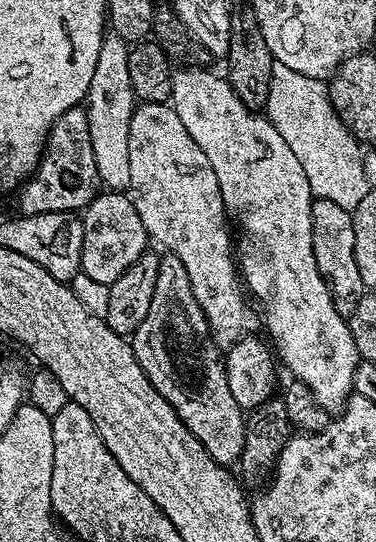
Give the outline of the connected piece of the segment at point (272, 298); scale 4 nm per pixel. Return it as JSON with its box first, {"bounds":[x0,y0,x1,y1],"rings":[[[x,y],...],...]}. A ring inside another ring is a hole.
{"bounds":[169,67,360,411],"rings":[[[182,67],[171,76],[169,104],[180,115],[184,131],[192,135],[196,147],[204,151],[216,179],[220,183],[220,195],[226,205],[227,214],[232,215],[242,224],[246,232],[246,254],[240,257],[240,265],[246,268],[244,285],[251,294],[258,296],[257,304],[262,304],[264,329],[270,332],[269,340],[276,350],[279,362],[286,364],[291,378],[302,381],[308,391],[312,391],[314,401],[327,411],[343,408],[354,393],[354,372],[358,369],[360,358],[350,322],[344,316],[334,300],[325,277],[318,270],[316,255],[312,249],[312,203],[314,197],[300,167],[296,155],[288,148],[288,143],[280,136],[280,131],[272,127],[265,116],[246,108],[236,93],[232,91],[225,76],[217,77],[206,67]]]}

